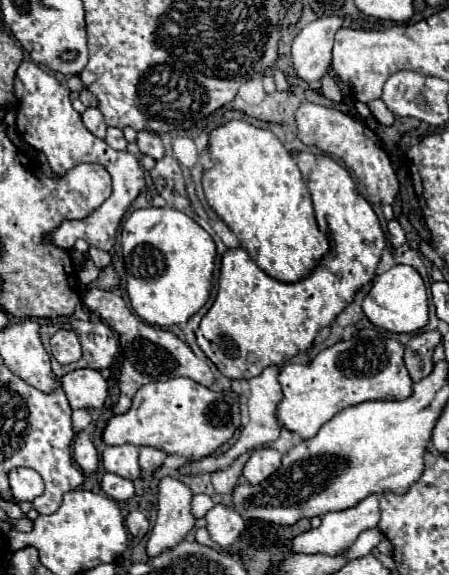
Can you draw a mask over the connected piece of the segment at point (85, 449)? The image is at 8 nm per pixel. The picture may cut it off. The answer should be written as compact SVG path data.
M85 430L79 432L73 440L73 458L85 474L91 474L99 464L97 450L95 450L95 446L93 446L93 442Z

